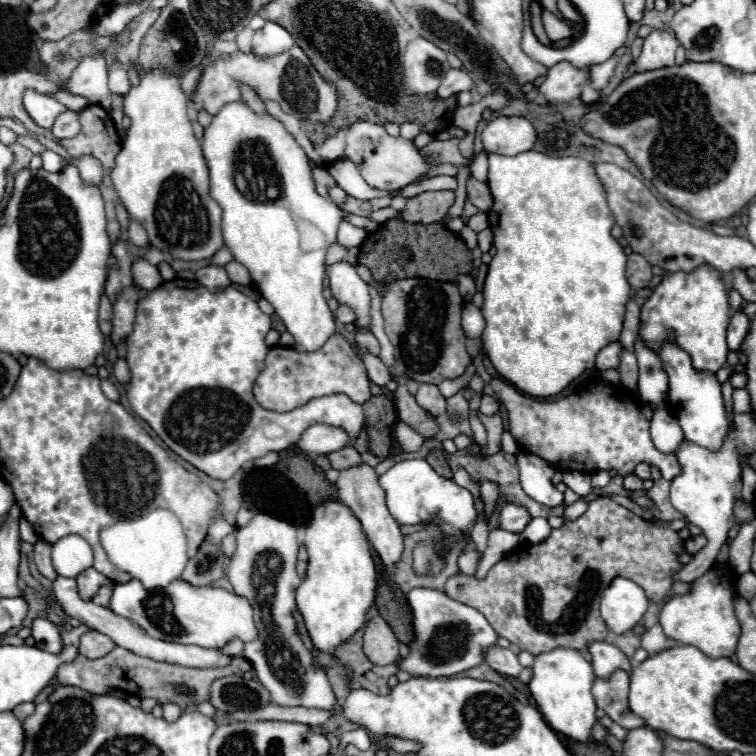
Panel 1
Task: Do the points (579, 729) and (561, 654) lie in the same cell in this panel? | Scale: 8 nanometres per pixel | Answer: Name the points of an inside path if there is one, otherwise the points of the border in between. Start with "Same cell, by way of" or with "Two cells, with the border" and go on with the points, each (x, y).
Same cell, by way of (573, 692)

